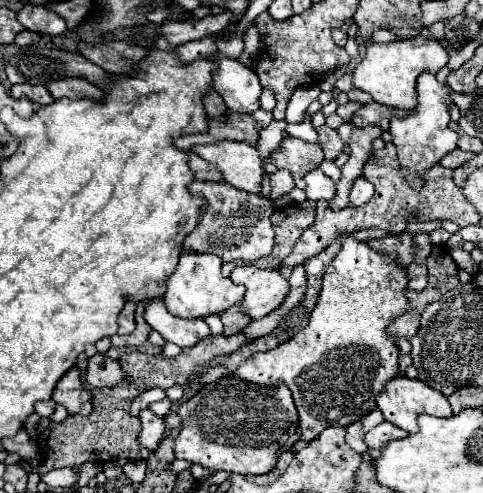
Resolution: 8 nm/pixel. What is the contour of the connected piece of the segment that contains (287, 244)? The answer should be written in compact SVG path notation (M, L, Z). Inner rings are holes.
M312 200L284 206L270 216L276 238L274 238L274 250L266 258L268 268L276 268L280 260L292 252L292 246L296 244L300 234L314 224L314 218L316 218L316 202Z

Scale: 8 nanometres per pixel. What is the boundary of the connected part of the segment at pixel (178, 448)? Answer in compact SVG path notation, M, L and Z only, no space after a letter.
M226 376L226 380L202 386L202 390L194 398L190 398L178 408L178 416L182 418L182 426L174 440L176 458L200 464L212 472L224 470L224 472L238 472L242 476L268 474L276 466L278 448L298 430L296 408L292 402L292 394L286 386L260 388L256 384L238 380L236 376Z

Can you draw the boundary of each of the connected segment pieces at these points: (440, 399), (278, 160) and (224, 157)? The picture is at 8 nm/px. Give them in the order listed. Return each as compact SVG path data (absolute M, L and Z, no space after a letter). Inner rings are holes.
M400 376L392 378L386 384L384 392L380 392L380 396L376 396L376 406L384 414L386 422L390 422L390 424L394 424L394 426L398 426L410 434L418 432L416 418L420 414L428 414L428 416L436 416L436 418L450 418L452 416L452 408L450 408L444 394L432 390L430 386L424 386L420 380L410 380L406 376L404 378L400 378Z
M284 138L268 160L274 162L276 168L288 170L294 176L296 186L304 188L304 174L318 168L318 164L324 160L324 154L318 144L308 144L300 138Z
M216 142L192 148L194 154L222 172L222 178L238 190L260 194L262 188L262 160L254 146L244 142Z

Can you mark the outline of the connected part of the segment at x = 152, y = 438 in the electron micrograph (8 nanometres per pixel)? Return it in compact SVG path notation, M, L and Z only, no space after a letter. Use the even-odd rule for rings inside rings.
M142 410L140 420L142 420L142 432L138 436L138 442L146 450L154 452L162 440L162 434L164 434L164 420L154 416L150 410Z

